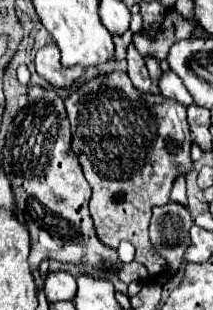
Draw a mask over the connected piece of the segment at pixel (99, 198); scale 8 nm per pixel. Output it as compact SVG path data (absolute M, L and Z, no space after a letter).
M113 71L107 75L93 77L91 81L85 81L79 89L75 89L65 99L65 107L71 121L73 151L79 155L83 173L93 189L89 211L91 211L99 241L111 249L115 249L121 239L131 241L137 247L135 261L145 265L153 279L165 275L167 261L149 243L147 227L149 227L151 207L169 203L173 181L179 175L187 175L193 167L193 161L191 161L193 141L191 141L189 127L185 121L185 107L173 99L167 99L155 93L137 91L131 79L127 77L127 73L123 71Z

